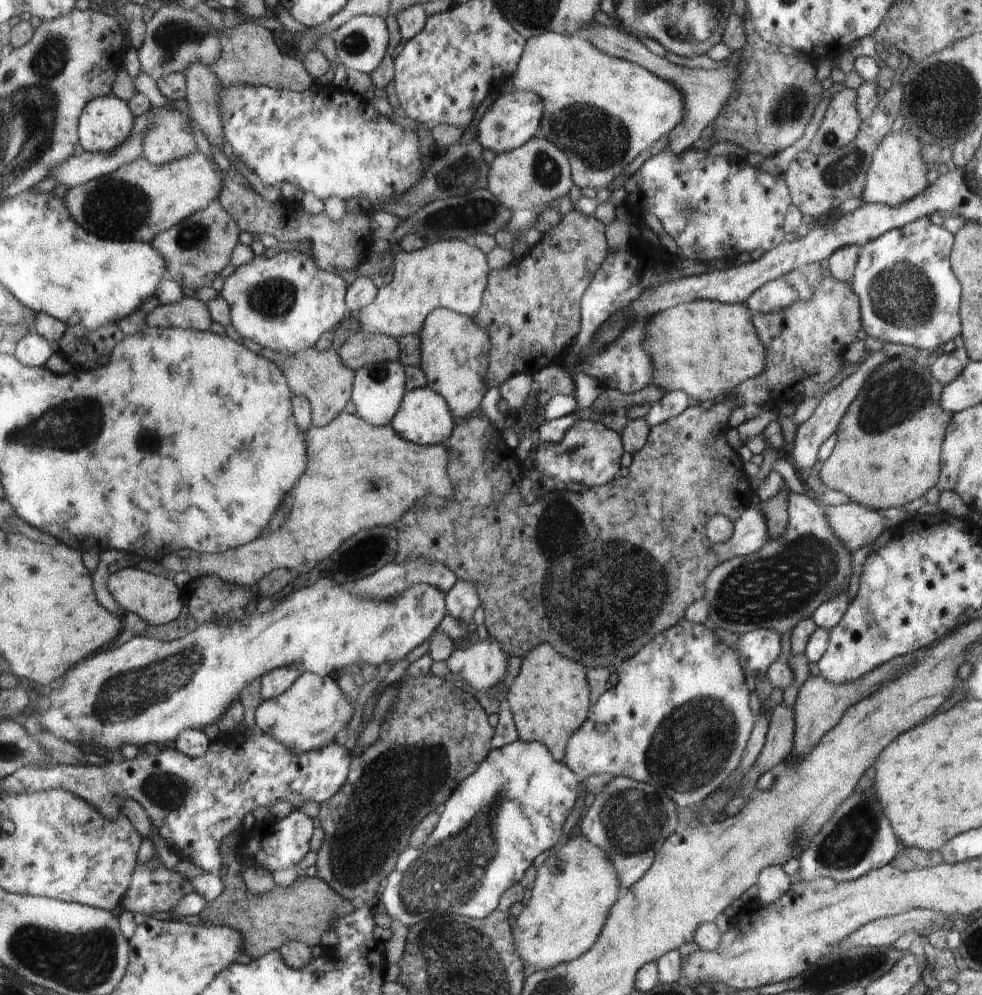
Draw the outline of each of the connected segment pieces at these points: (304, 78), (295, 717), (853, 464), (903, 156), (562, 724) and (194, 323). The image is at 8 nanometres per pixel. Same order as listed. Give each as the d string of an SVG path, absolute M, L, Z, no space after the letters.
M243 23L235 28L222 31L225 38L230 38L230 42L224 44L223 56L218 61L217 75L219 76L223 86L240 86L240 84L263 85L272 89L284 89L294 92L304 92L308 90L306 86L310 86L312 78L304 66L300 62L296 62L290 56L284 56L272 33L262 26L254 23Z
M303 672L296 682L280 696L262 702L255 712L258 732L282 742L296 754L320 750L335 740L339 731L359 719L362 710L356 709L339 688L336 676L320 677L312 672Z
M907 357L889 358L866 378L858 396L848 408L842 424L836 430L837 442L820 470L820 479L830 490L843 492L862 507L882 511L904 507L924 496L938 482L940 446L946 440L948 424L954 414L943 410L940 398L943 387L932 376L928 365L919 366Z
M903 127L900 132L887 135L873 153L864 190L860 194L862 201L894 208L922 194L928 186L922 146L920 140L906 127Z
M544 643L525 655L518 673L506 698L519 740L543 743L556 760L564 763L564 746L571 740L572 732L586 723L590 710L588 694L591 694L591 688L586 682L586 670Z
M185 297L170 306L161 305L150 314L149 325L159 328L210 331L215 319L208 303L198 298Z

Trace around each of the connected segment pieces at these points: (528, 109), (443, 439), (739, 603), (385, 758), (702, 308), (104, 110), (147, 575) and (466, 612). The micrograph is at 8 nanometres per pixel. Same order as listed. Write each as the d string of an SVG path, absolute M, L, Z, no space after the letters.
M513 90L498 94L489 103L489 108L478 119L475 125L476 139L486 150L492 150L498 154L506 150L519 149L531 139L540 134L540 126L545 109L545 103L538 94L532 90Z
M430 387L416 388L407 393L402 408L389 426L410 443L423 446L446 445L451 439L450 434L453 434L452 428L455 428L446 402L442 395L436 394Z
M789 489L787 492L790 494L788 496L787 502L787 512L788 512L788 526L786 526L786 532L780 536L780 538L774 538L774 540L766 540L766 544L752 552L752 554L746 554L738 557L731 557L729 560L722 561L719 566L716 566L715 570L712 570L710 577L706 581L706 593L704 594L704 600L708 602L708 619L705 625L711 630L726 630L732 634L744 635L751 633L754 630L764 629L764 630L774 630L778 632L780 636L788 631L794 630L796 626L804 620L804 618L810 618L814 616L815 611L823 605L824 602L828 602L831 598L838 597L842 590L846 590L849 586L852 574L852 554L844 542L840 540L839 536L832 531L831 522L827 518L827 512L824 511L823 506L815 501L811 495L806 494L795 494Z
M431 674L414 676L398 685L396 706L382 726L378 740L351 758L350 776L343 789L331 800L322 802L318 810L317 824L323 829L324 839L317 851L317 877L351 903L369 901L380 892L395 871L402 850L408 846L414 826L426 814L435 812L440 804L445 804L454 791L476 773L491 753L494 736L486 712L472 698L472 693L464 692L455 682Z
M696 300L664 310L646 324L645 345L654 368L652 385L665 392L684 390L692 402L708 405L730 397L740 385L767 368L767 347L745 305Z
M113 94L99 97L87 106L79 136L85 151L114 154L135 132L137 117L128 102Z
M132 565L111 573L109 590L126 612L138 614L150 625L170 624L184 613L183 590L175 580L159 574L152 566Z
M459 579L446 594L446 610L452 623L468 622L478 608L478 594L476 584L470 580Z

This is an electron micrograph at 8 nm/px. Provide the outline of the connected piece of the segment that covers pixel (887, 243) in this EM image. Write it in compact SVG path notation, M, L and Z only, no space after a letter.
M928 217L918 218L900 229L890 230L883 237L859 247L858 265L851 287L863 306L863 326L866 335L878 338L882 343L899 343L931 353L941 352L944 344L960 334L960 284L950 268L950 250L954 235L944 226L936 226Z

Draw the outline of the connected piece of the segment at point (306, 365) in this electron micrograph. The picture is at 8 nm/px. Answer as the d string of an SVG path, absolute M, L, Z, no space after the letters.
M264 348L264 358L270 359L287 378L287 384L291 387L292 394L304 396L310 402L311 422L313 426L324 427L335 421L344 408L344 404L350 400L352 392L352 380L354 372L338 358L334 349L318 352L316 348L304 350L302 353L288 356L282 352L274 352L270 348Z

